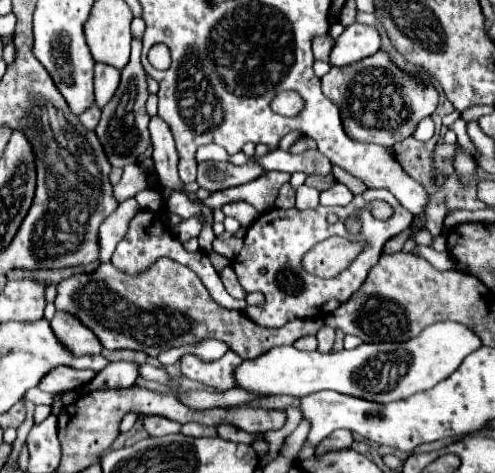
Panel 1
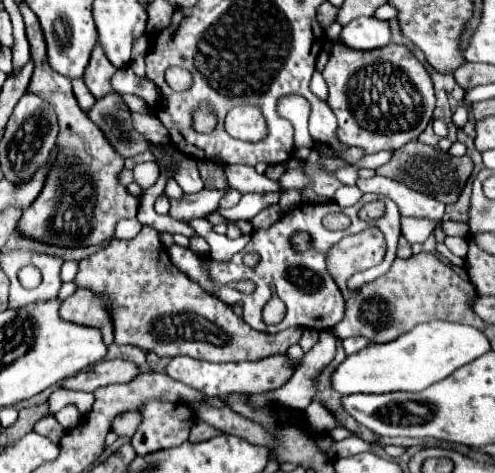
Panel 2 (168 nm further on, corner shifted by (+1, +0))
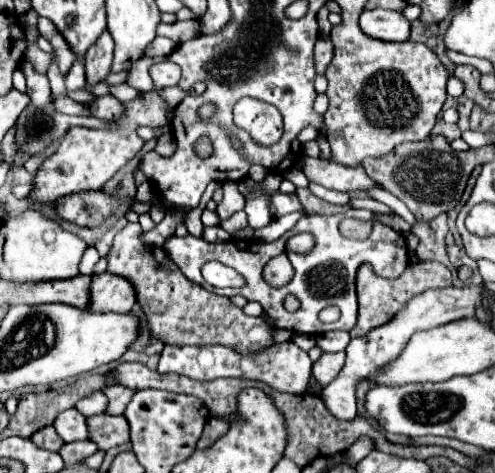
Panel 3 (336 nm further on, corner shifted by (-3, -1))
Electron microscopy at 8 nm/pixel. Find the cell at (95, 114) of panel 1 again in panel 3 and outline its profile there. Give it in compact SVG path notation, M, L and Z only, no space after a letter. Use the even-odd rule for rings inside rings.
M74 61L72 69L66 75L66 89L68 91L80 91L86 87L86 77L84 77L84 65L80 61Z

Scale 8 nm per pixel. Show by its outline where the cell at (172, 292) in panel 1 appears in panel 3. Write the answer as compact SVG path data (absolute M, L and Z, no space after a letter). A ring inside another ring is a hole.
M128 223L106 255L108 273L128 279L136 291L136 301L146 313L146 325L154 339L170 345L224 345L240 355L250 355L274 345L274 329L262 317L246 317L228 297L206 291L182 275L170 255L142 239L140 223Z

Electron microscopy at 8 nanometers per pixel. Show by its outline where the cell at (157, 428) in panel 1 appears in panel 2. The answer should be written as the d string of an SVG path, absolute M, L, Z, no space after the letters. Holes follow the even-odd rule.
M138 412L118 414L112 420L112 432L116 432L118 436L132 436L136 432L138 424L140 424L140 414Z

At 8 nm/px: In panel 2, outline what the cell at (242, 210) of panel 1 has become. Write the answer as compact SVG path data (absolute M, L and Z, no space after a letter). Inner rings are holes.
M228 188L226 190L226 194L224 194L224 198L220 200L220 208L232 208L232 206L236 206L238 202L240 202L240 192L238 190L234 190L234 188Z

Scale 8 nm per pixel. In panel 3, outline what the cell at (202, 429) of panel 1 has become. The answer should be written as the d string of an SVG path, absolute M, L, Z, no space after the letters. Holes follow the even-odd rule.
M210 419L210 421L206 423L206 427L204 427L204 433L202 433L200 441L198 441L198 449L210 447L210 445L214 443L214 439L226 435L228 429L230 429L230 423L228 423L228 421L222 421L222 419Z

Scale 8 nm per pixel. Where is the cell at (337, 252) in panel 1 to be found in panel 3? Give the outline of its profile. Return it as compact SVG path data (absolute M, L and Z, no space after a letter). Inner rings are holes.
M420 261L410 263L406 271L398 279L384 279L376 277L372 273L372 267L360 267L356 273L356 295L358 295L358 323L350 331L352 337L362 337L370 333L376 327L382 327L390 323L414 297L428 289L440 289L440 287L452 287L452 273L446 265L438 261Z

